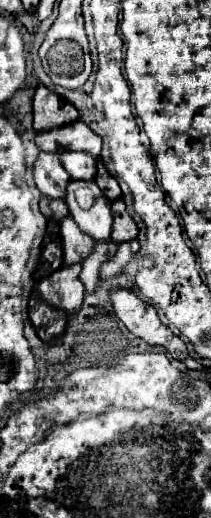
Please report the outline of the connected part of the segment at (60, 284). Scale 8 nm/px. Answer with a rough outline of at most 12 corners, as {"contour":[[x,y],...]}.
{"contour":[[80,263],[40,281],[40,295],[68,313],[84,299]]}

